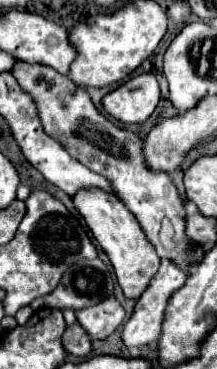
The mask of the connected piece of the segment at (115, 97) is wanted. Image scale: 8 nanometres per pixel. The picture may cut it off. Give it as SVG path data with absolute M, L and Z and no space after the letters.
M142 73L102 99L104 109L122 123L144 123L160 101L160 87L152 73Z

